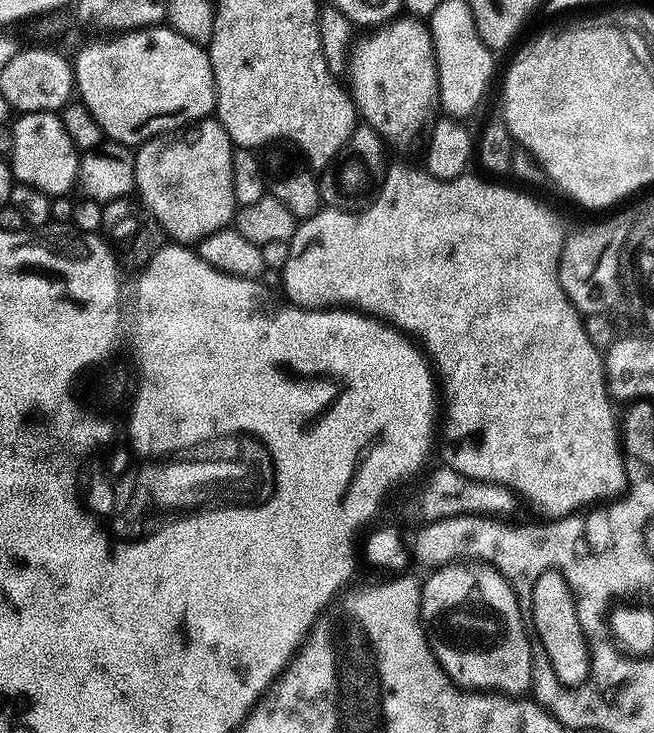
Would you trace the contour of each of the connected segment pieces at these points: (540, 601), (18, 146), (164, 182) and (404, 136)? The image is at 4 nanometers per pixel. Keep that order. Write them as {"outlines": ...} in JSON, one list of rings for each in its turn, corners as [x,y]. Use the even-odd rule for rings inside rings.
{"outlines":[[[[544,571],[538,576],[531,591],[530,622],[535,637],[550,658],[554,672],[560,681],[568,687],[583,684],[588,675],[591,675],[590,653],[581,623],[577,618],[576,598],[572,587],[560,571]],[[536,630],[536,632],[535,632]]],[[[26,112],[15,118],[16,124],[11,125],[14,134],[14,146],[10,157],[13,177],[19,183],[34,186],[53,198],[71,193],[71,188],[76,184],[81,153],[74,146],[74,142],[70,142],[70,134],[66,134],[66,126],[62,126],[59,115],[54,112]]],[[[215,118],[197,120],[171,134],[153,136],[145,144],[135,149],[136,187],[135,195],[141,204],[163,230],[165,237],[185,246],[199,245],[202,238],[233,223],[238,207],[234,198],[234,178],[232,177],[232,153],[234,145],[230,134]]],[[[408,14],[379,25],[373,32],[376,33],[351,51],[346,65],[346,87],[359,119],[369,124],[385,145],[412,148],[425,139],[441,111],[432,34],[423,19]]]]}

